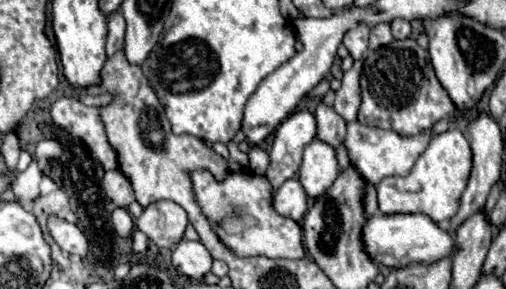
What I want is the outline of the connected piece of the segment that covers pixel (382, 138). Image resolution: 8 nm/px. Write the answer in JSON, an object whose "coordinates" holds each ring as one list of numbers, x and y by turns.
{"coordinates":[[358,121,348,123,348,135,346,135,346,149,350,163,360,171,360,175,372,183,378,185,384,177,404,177,410,173,412,165,416,163,418,155,428,147,430,141,430,131,424,131,416,137,402,137,394,131,384,131,378,127,366,127,360,125]]}

